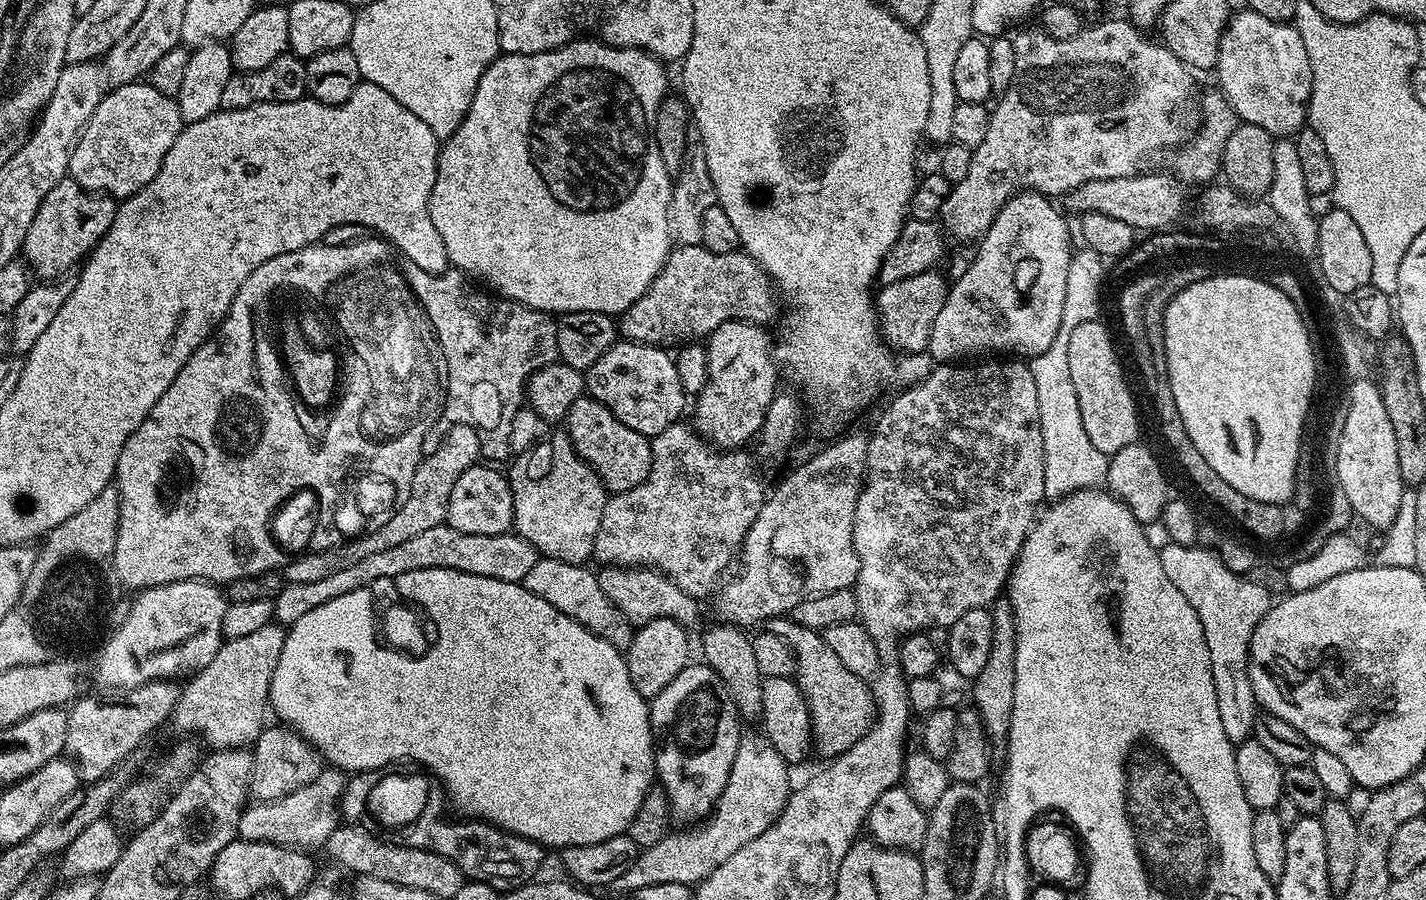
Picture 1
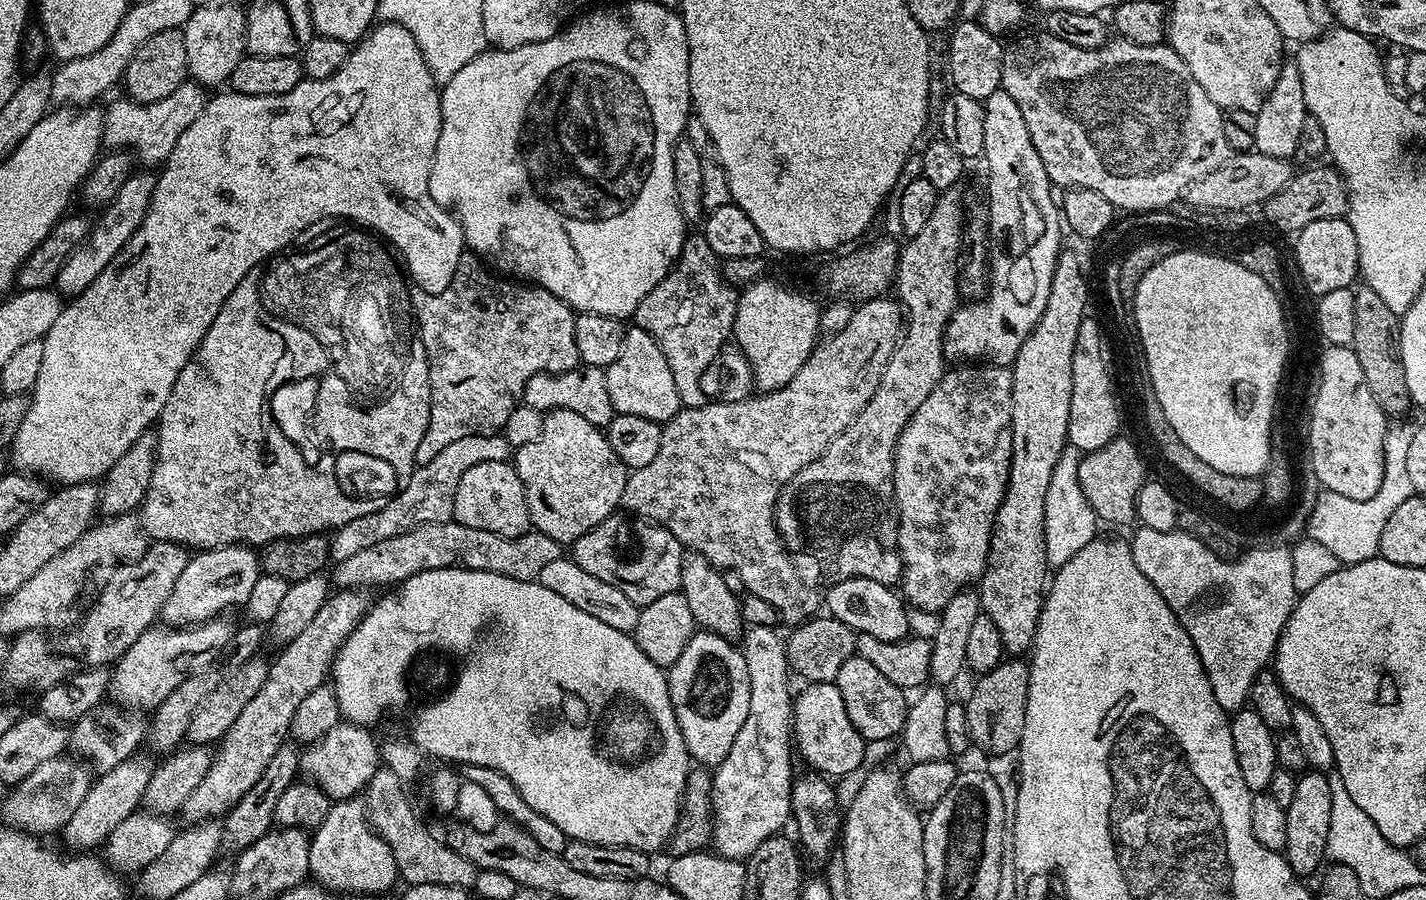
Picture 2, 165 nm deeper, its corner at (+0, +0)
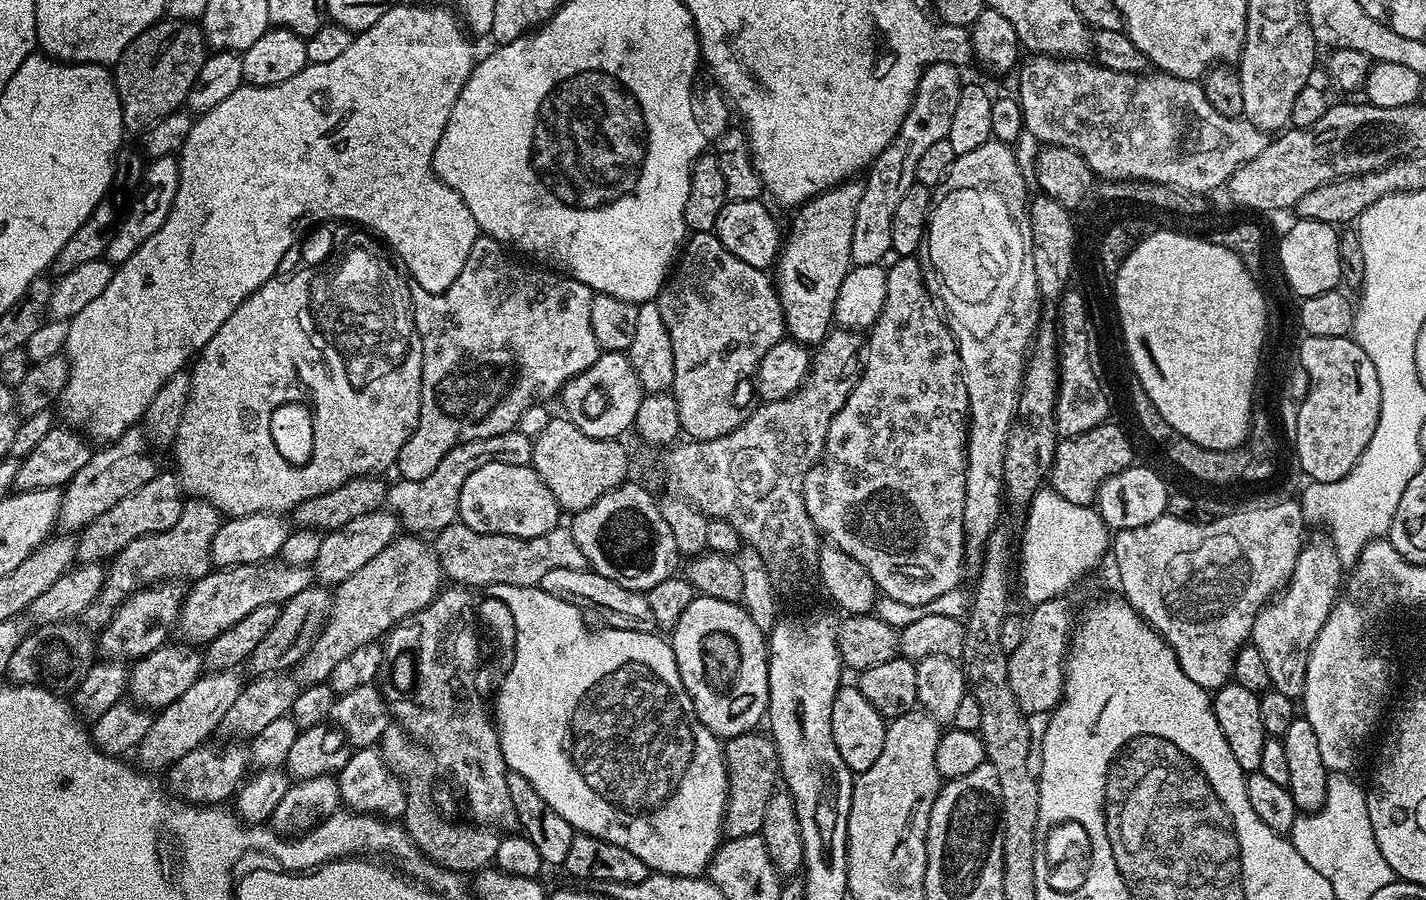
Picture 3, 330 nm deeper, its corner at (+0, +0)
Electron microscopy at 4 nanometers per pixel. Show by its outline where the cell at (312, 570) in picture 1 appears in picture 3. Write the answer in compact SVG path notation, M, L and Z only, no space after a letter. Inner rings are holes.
M518 430L506 434L494 434L494 438L478 438L474 442L466 442L454 446L434 466L431 474L421 480L397 479L388 489L386 501L387 511L396 513L396 519L404 524L412 534L435 534L446 526L457 523L460 511L458 510L458 498L462 494L462 485L478 466L486 466L486 462L506 462L510 466L529 466L532 463L533 437L522 434Z

